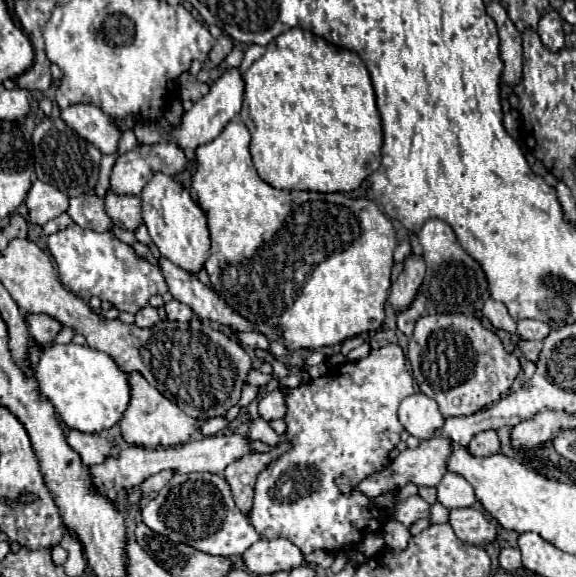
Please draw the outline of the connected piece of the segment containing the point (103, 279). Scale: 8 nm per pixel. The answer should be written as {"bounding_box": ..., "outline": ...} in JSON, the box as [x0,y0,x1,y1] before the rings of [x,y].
{"bounding_box":[47,225,167,315],"outline":[[[71,225],[63,231],[49,235],[47,247],[57,263],[61,283],[83,301],[99,297],[101,301],[111,301],[119,311],[129,311],[135,315],[137,311],[147,307],[153,295],[167,293],[167,285],[159,267],[151,265],[143,257],[137,257],[133,247],[119,241],[111,231],[95,233],[93,229],[81,229],[79,225]]]}

